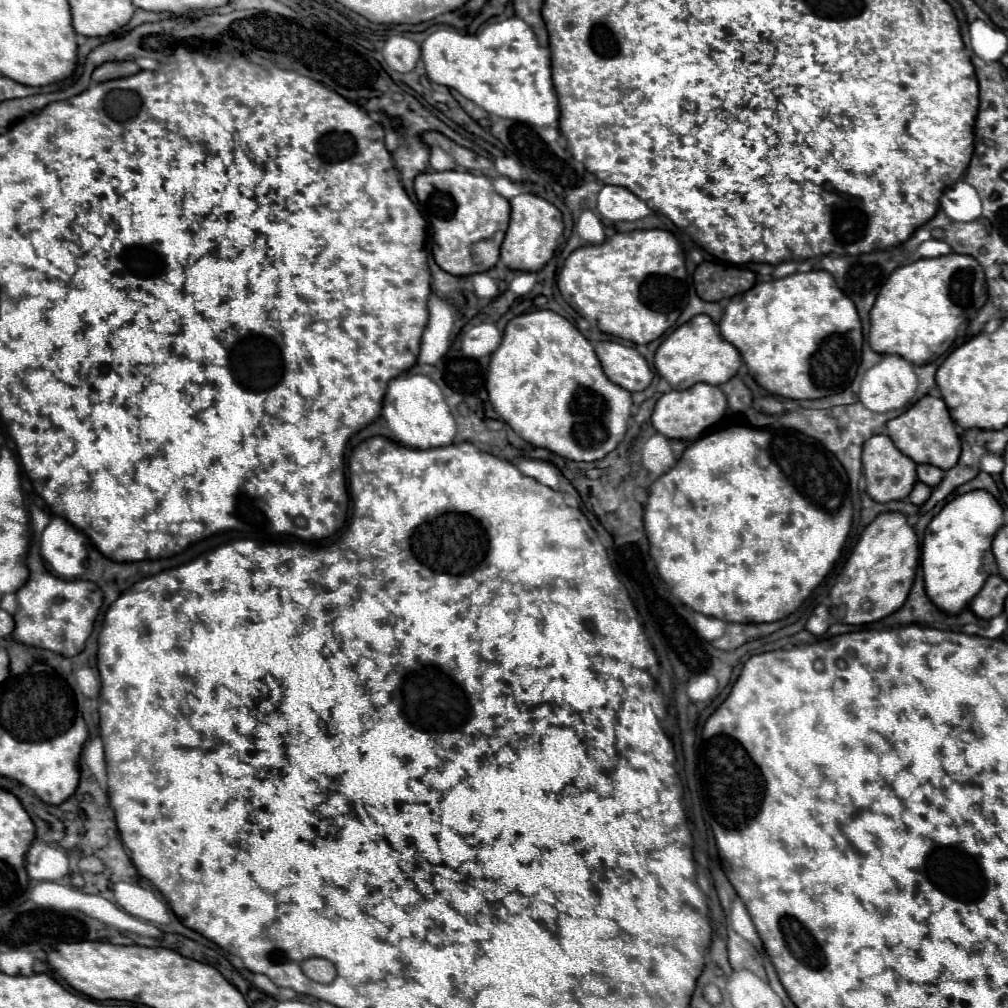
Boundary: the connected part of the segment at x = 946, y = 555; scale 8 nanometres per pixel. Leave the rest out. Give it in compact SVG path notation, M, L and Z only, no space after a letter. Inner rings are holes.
M972 490L946 502L946 506L932 518L926 528L922 544L922 570L928 598L944 612L960 612L986 578L996 572L992 554L994 534L1002 528L1004 510L1000 502L986 490Z

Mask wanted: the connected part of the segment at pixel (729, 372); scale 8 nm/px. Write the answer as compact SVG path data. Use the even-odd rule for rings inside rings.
M698 314L690 322L678 326L656 350L654 366L662 378L670 382L674 390L686 390L698 382L706 384L726 384L732 376L736 376L742 366L740 352L718 332L718 324L712 322L710 316Z

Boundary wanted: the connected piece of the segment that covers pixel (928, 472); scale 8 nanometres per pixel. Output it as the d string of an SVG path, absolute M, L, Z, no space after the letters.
M920 464L918 466L918 480L928 484L928 486L938 486L938 482L942 480L942 470L936 468L936 466L930 466L930 464Z

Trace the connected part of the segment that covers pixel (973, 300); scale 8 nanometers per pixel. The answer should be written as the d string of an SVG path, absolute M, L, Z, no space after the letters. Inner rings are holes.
M950 252L946 256L920 258L912 264L900 266L890 274L890 278L886 278L870 310L870 322L872 322L870 348L878 354L902 354L902 358L918 366L934 362L936 358L940 358L944 352L950 350L958 334L958 326L964 320L970 320L984 306L984 302L986 302L984 270L978 264L978 260L968 254Z

